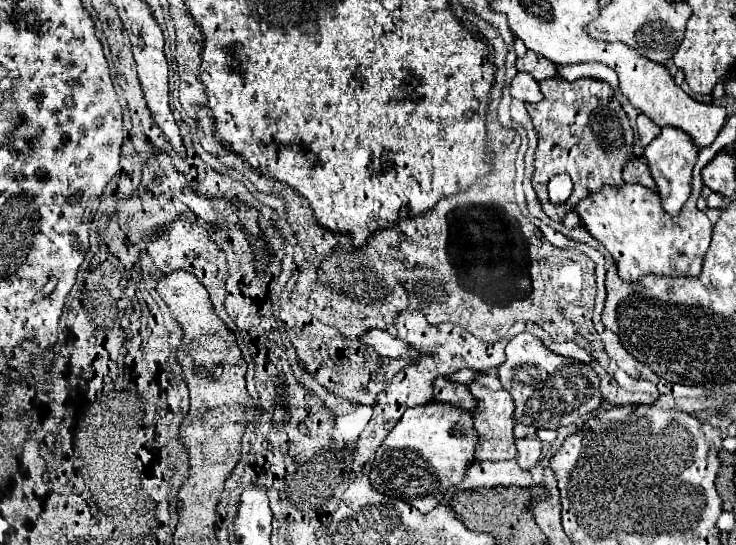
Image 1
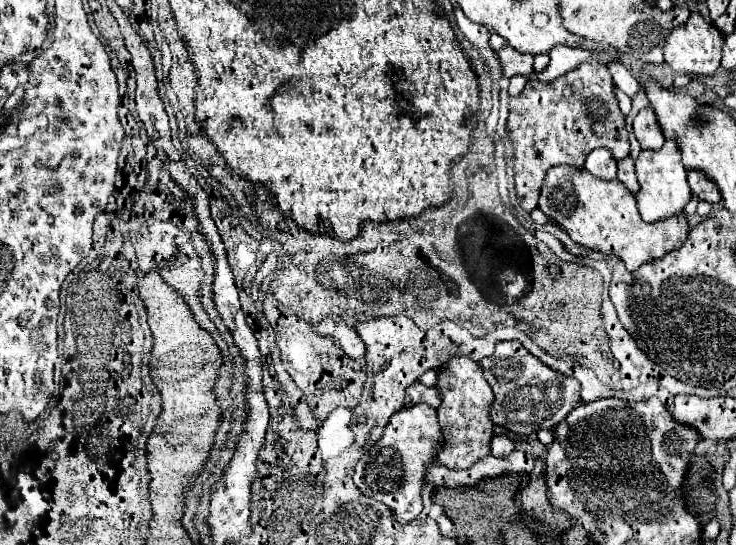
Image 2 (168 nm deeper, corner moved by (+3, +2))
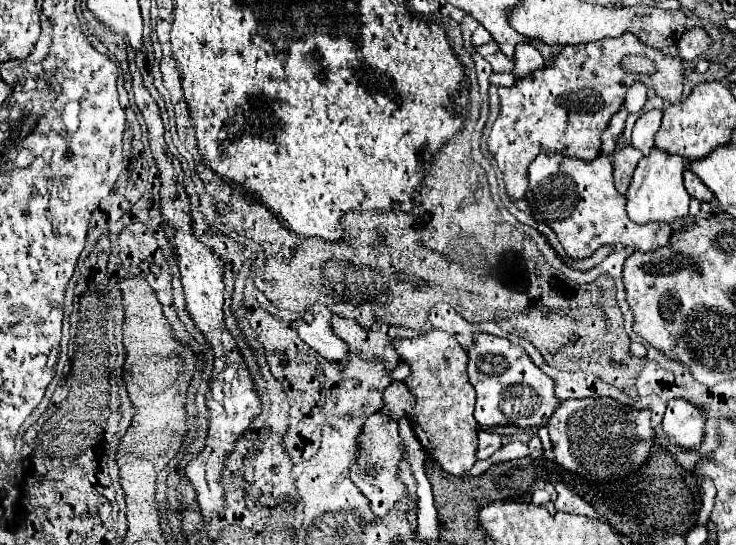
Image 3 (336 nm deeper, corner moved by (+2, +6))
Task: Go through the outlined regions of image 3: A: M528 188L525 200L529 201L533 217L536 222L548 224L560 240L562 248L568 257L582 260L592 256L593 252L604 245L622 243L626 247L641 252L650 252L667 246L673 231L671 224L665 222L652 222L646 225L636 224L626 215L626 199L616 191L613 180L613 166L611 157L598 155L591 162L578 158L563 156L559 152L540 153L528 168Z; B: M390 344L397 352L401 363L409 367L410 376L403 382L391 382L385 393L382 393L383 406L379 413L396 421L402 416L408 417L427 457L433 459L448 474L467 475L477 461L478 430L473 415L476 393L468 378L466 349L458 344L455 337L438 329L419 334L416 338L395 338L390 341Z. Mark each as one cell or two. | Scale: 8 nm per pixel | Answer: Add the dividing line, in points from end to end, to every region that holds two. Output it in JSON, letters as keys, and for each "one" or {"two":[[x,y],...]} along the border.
{"A":"one","B":{"two":[[403,381],[406,389],[412,395],[413,403],[407,416]]}}

